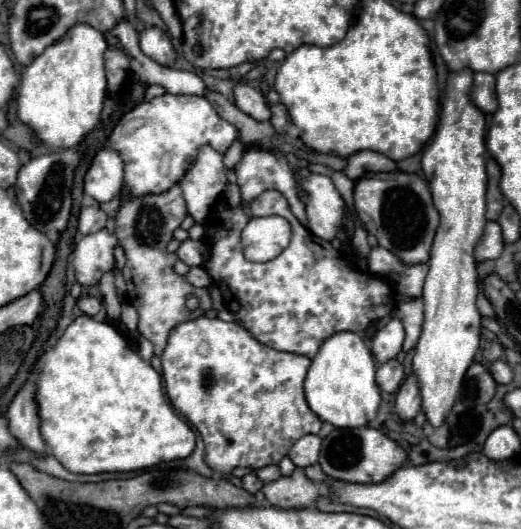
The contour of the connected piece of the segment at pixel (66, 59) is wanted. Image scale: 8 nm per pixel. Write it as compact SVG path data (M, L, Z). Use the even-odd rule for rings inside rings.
M78 22L60 42L48 46L44 54L24 68L18 88L18 118L34 128L42 144L72 148L94 130L100 120L106 98L106 66L104 54L108 42L100 30Z

